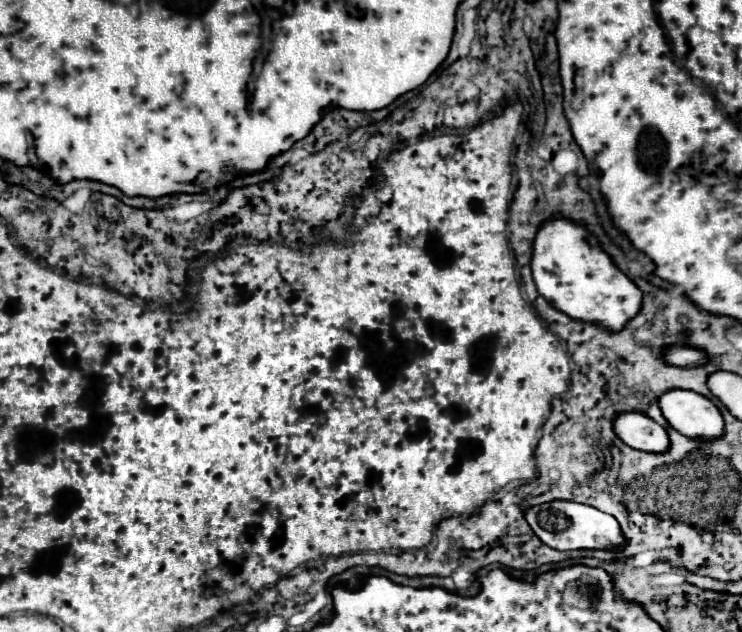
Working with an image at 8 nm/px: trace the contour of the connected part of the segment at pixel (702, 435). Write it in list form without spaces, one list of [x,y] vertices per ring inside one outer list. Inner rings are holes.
[[[674,389],[660,397],[660,409],[666,421],[688,439],[714,441],[724,435],[724,419],[704,395]]]

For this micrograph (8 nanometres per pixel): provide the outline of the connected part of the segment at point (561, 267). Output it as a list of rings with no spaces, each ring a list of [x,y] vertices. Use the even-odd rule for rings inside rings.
[[[556,217],[544,223],[534,241],[532,273],[538,293],[568,317],[584,323],[596,323],[612,333],[624,329],[642,307],[642,291],[612,263],[590,235],[588,227]]]

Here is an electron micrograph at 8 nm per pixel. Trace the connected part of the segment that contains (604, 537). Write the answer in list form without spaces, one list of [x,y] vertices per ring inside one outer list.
[[[552,501],[536,505],[526,511],[526,521],[530,523],[532,531],[540,537],[542,543],[558,551],[580,551],[580,549],[618,551],[628,545],[628,539],[622,533],[620,523],[612,515],[574,501]]]

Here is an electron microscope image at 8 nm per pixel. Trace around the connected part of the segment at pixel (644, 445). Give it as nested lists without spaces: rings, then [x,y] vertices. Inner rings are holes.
[[[642,413],[618,415],[614,431],[628,447],[644,453],[666,453],[670,447],[666,429]]]

